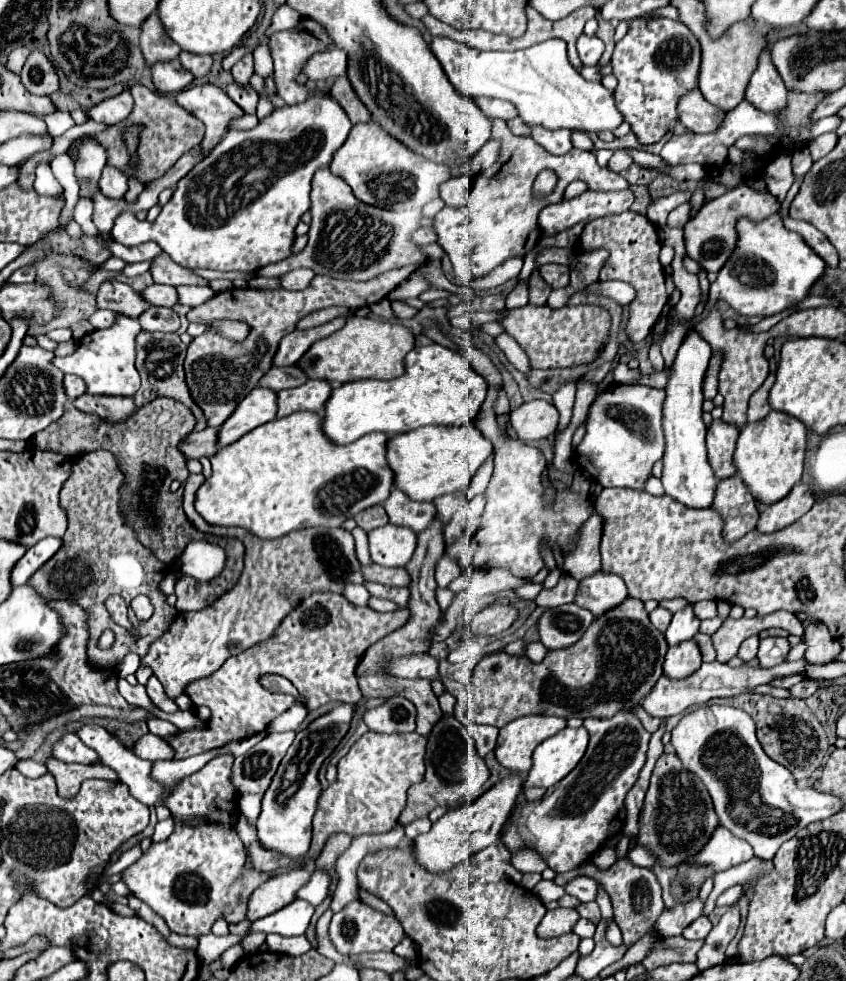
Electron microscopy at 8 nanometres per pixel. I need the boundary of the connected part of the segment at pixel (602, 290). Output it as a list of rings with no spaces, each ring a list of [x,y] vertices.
[[[614,280],[596,282],[596,284],[588,286],[586,290],[594,292],[594,294],[600,294],[600,296],[610,296],[610,298],[618,300],[624,306],[630,304],[636,298],[636,290],[630,284],[626,284],[626,282],[614,282]]]

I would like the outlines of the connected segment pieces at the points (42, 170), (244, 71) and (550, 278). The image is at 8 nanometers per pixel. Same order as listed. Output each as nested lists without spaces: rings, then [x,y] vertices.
[[[39,163],[36,167],[35,174],[34,189],[38,194],[59,197],[65,203],[64,190],[54,177],[49,163]]]
[[[246,54],[240,62],[234,64],[232,76],[234,76],[234,82],[238,82],[240,86],[248,86],[252,74],[254,74],[254,60],[252,60],[252,54]]]
[[[552,263],[540,266],[538,270],[550,288],[564,288],[569,284],[568,266]]]

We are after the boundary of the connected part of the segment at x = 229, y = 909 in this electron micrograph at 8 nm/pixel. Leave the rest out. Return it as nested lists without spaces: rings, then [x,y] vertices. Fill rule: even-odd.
[[[218,756],[194,776],[184,778],[182,782],[178,782],[178,786],[174,786],[174,790],[170,790],[170,798],[166,798],[166,808],[174,816],[174,832],[168,840],[152,844],[138,862],[122,872],[122,880],[128,884],[130,894],[146,902],[168,924],[168,928],[177,934],[194,937],[208,934],[218,918],[224,918],[228,924],[238,924],[246,920],[250,894],[272,876],[266,872],[246,870],[246,852],[236,832],[236,820],[240,812],[236,806],[236,788],[230,782],[232,760],[232,756]],[[192,818],[200,818],[204,824],[188,826],[188,820]]]

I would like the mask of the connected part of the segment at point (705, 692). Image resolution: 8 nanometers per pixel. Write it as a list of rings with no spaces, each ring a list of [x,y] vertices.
[[[800,658],[800,660],[794,660],[794,662],[784,662],[780,666],[774,666],[774,668],[752,668],[752,666],[738,666],[738,668],[732,668],[728,664],[720,664],[720,662],[710,662],[710,664],[702,664],[696,674],[692,674],[690,678],[684,678],[680,680],[680,686],[664,686],[664,676],[654,684],[654,688],[650,690],[650,694],[646,694],[646,698],[642,700],[642,708],[650,714],[650,716],[656,716],[656,718],[670,718],[674,714],[680,714],[684,712],[686,708],[690,706],[696,706],[696,704],[704,704],[712,698],[732,698],[732,696],[738,696],[742,692],[748,692],[752,690],[754,686],[758,684],[770,684],[774,678],[784,678],[784,676],[794,676],[794,674],[800,674],[802,678],[806,678],[806,666],[810,662],[806,658]]]

